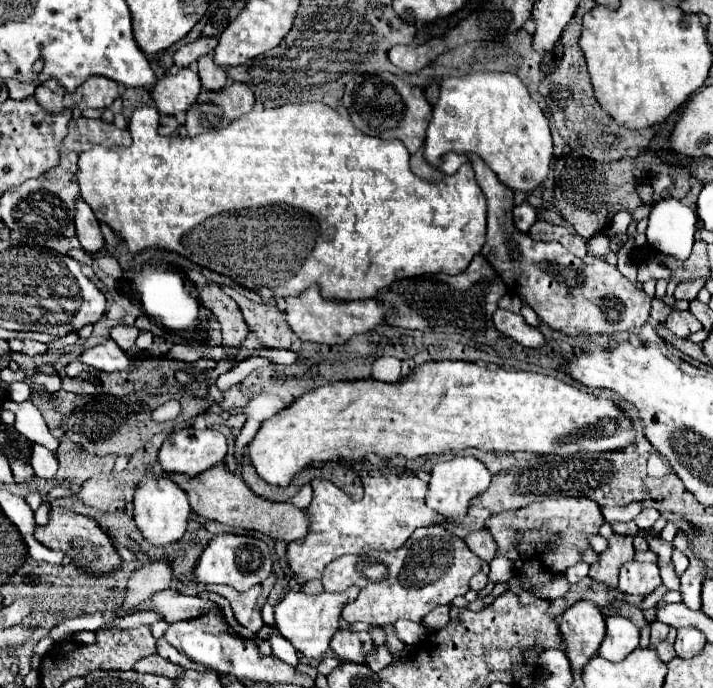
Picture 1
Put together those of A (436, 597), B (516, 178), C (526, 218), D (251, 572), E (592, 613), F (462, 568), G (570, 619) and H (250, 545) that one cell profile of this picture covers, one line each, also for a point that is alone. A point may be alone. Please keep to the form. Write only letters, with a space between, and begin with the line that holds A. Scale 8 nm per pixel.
A F
B
C
D H
E G

